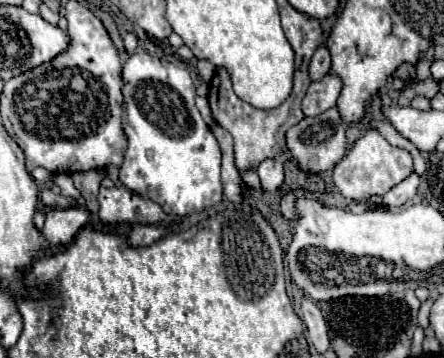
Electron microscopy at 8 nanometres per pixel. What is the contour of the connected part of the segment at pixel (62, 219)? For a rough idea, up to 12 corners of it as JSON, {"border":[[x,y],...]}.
{"border":[[80,207],[48,209],[42,235],[66,245],[90,213]]}

